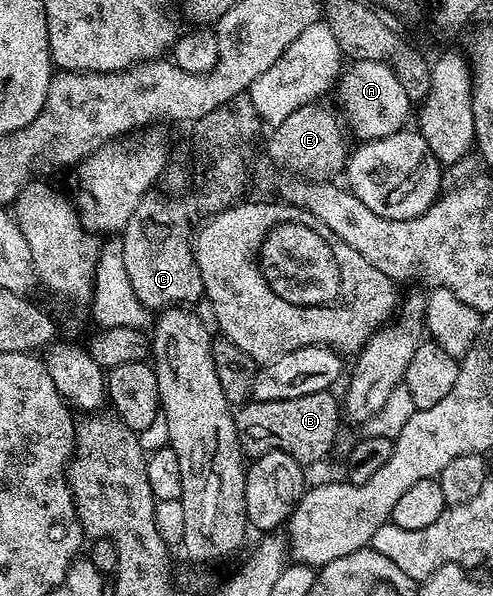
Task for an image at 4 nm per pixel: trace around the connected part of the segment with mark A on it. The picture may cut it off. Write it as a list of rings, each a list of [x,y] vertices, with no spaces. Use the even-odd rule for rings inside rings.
[[[361,59],[355,62],[352,62],[350,64],[351,68],[344,70],[342,72],[341,78],[343,77],[343,80],[340,81],[339,83],[339,99],[341,102],[343,102],[343,107],[345,110],[347,110],[347,115],[345,113],[345,119],[346,122],[349,124],[350,130],[351,127],[353,130],[355,130],[355,135],[356,135],[356,140],[359,141],[366,141],[366,140],[373,140],[373,139],[380,139],[381,137],[387,137],[389,135],[392,135],[393,133],[397,131],[404,130],[405,124],[403,123],[407,119],[407,114],[410,113],[410,111],[413,111],[413,104],[411,101],[411,98],[407,96],[407,90],[403,88],[401,85],[401,81],[399,80],[398,76],[395,75],[394,70],[386,62],[380,61],[378,59]]]

